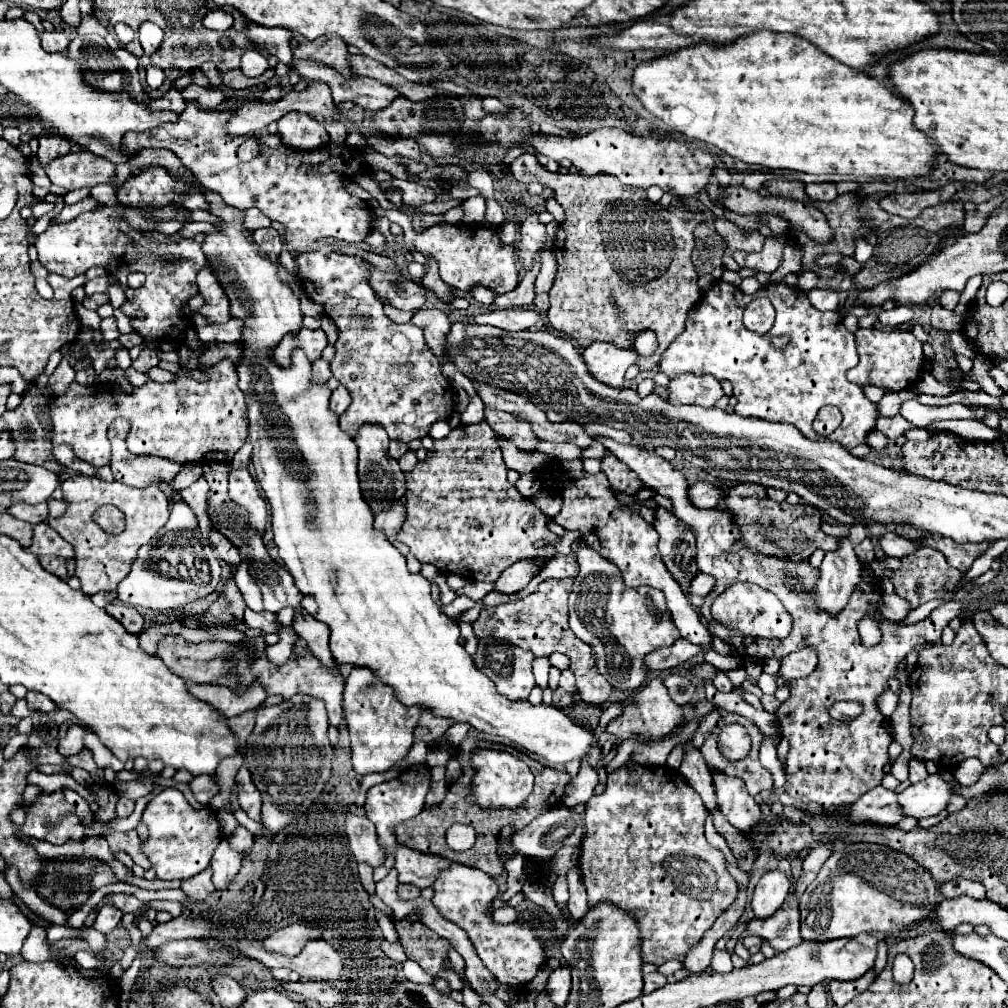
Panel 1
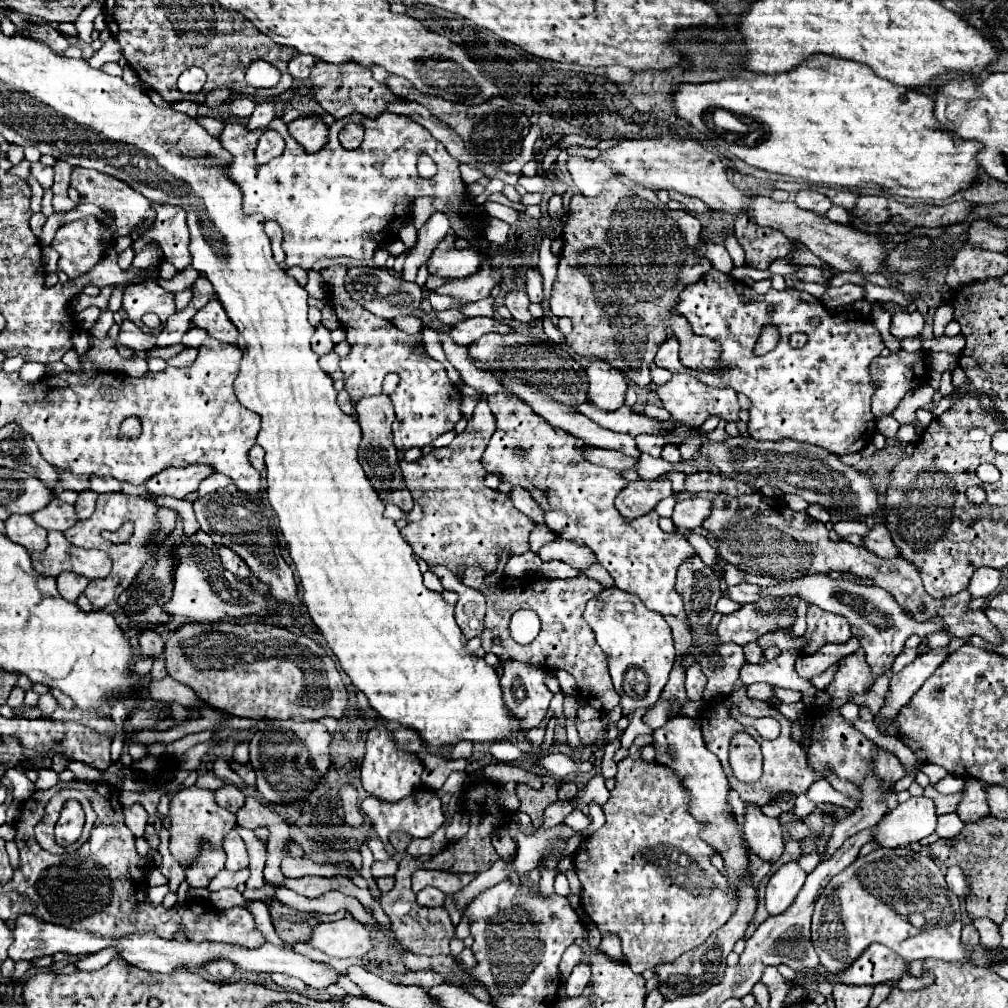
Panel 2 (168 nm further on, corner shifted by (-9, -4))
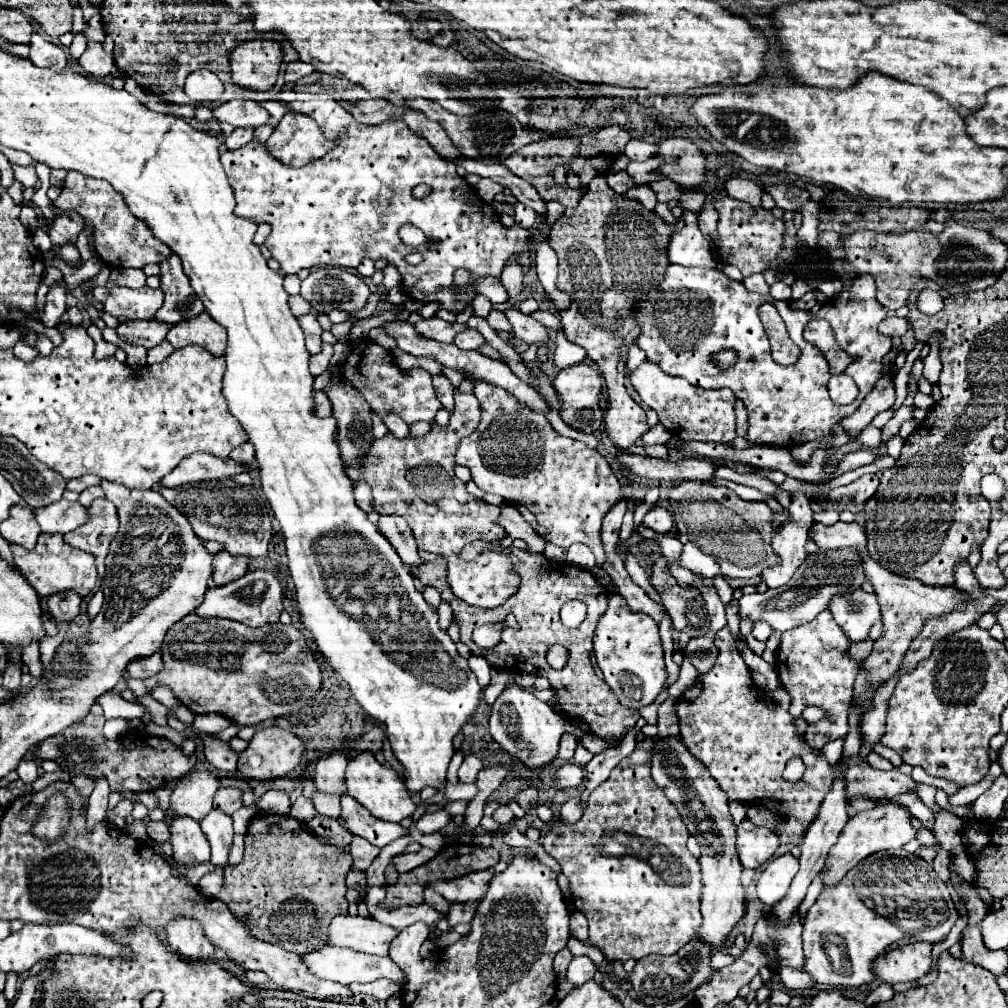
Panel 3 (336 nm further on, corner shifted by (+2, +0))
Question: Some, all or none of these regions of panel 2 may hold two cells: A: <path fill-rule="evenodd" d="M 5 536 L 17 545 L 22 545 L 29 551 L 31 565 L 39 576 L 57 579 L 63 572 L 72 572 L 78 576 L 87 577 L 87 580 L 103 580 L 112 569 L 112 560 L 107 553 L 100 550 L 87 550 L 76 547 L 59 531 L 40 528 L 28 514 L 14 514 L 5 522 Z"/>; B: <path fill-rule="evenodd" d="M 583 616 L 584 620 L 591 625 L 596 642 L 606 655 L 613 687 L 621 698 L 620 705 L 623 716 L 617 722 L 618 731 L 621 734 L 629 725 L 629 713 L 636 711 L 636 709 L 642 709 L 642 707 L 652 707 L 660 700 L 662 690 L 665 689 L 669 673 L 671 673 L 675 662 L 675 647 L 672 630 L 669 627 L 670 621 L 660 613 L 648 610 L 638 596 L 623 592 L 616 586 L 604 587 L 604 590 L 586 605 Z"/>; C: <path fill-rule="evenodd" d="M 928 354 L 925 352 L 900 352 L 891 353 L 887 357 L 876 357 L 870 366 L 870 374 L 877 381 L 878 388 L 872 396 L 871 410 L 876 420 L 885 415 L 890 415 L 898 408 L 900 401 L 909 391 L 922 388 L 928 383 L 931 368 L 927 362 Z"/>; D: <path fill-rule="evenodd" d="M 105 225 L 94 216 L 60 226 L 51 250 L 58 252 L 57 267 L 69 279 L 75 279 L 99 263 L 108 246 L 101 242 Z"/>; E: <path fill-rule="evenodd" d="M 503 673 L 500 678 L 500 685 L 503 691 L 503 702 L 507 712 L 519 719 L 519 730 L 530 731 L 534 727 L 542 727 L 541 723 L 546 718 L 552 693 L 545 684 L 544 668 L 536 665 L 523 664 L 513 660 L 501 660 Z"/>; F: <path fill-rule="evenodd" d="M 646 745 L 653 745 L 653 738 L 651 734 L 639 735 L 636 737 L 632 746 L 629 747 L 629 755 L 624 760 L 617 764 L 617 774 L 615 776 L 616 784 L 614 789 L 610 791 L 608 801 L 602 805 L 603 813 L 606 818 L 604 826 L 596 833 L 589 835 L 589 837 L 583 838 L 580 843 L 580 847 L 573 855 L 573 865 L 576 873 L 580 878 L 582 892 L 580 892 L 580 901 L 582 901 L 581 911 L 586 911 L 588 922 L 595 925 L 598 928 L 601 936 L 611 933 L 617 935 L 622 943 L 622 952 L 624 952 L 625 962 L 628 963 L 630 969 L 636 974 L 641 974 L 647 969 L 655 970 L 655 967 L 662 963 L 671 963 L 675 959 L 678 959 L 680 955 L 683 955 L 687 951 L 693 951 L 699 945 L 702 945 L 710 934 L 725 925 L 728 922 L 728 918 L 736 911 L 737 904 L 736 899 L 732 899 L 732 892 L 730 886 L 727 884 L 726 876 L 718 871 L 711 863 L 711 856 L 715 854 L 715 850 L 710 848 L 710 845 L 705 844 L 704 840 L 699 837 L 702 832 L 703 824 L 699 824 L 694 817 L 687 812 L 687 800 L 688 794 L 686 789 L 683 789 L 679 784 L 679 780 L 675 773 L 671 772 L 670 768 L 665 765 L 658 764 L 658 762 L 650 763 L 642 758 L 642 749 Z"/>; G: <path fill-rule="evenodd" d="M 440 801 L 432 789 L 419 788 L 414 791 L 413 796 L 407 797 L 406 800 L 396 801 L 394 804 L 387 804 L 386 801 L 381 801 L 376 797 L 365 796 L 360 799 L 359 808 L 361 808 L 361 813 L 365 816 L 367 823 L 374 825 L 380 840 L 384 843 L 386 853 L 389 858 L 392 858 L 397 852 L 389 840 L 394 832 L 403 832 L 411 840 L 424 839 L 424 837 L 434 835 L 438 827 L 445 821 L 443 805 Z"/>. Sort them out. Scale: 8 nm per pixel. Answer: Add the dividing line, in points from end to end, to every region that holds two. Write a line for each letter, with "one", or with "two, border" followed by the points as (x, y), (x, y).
A: two, border (47, 531), (47, 544), (45, 548), (40, 551), (29, 551)
B: one
C: one
D: one
E: one
F: one
G: one

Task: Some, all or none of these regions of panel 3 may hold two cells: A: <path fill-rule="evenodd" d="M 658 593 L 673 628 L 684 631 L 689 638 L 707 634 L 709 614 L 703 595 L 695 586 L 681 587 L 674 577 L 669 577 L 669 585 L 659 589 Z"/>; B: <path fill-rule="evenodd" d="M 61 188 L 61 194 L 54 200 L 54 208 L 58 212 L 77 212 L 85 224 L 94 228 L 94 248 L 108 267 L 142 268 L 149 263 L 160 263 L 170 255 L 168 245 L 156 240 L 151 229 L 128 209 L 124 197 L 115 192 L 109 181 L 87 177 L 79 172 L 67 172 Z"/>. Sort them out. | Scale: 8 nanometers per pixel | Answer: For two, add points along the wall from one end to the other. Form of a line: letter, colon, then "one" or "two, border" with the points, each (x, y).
A: one
B: one

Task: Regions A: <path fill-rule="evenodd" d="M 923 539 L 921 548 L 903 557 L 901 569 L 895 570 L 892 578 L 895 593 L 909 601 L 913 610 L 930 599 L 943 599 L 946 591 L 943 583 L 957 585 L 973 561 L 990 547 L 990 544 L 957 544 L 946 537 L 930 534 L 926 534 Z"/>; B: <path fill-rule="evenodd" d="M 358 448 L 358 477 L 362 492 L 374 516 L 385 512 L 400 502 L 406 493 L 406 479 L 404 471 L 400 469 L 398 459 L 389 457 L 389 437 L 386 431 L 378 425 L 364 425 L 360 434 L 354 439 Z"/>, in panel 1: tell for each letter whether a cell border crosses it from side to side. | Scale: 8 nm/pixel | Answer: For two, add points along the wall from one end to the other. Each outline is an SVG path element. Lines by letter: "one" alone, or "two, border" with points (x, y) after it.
A: two, border (923, 545), (935, 548), (952, 566), (963, 574)
B: one

